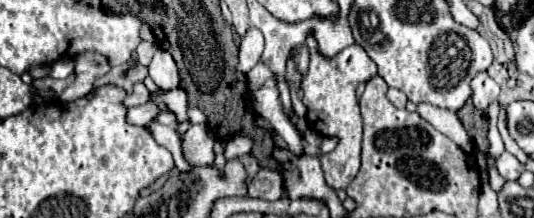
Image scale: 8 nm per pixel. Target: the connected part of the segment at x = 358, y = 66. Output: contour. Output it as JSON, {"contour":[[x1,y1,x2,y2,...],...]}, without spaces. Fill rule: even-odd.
{"contour":[[310,36,310,68,308,74,302,80,302,102,308,106,308,124,312,130,316,130,322,136,336,136,340,138,336,150,322,156,322,168,326,184,334,190,346,188,354,176,360,170,360,144,363,137,363,122,360,113,359,102,356,100,356,86,360,82,368,82,372,76,376,76,376,64,368,58,364,48,360,46,348,46,334,58,322,58,316,50,316,42]]}

